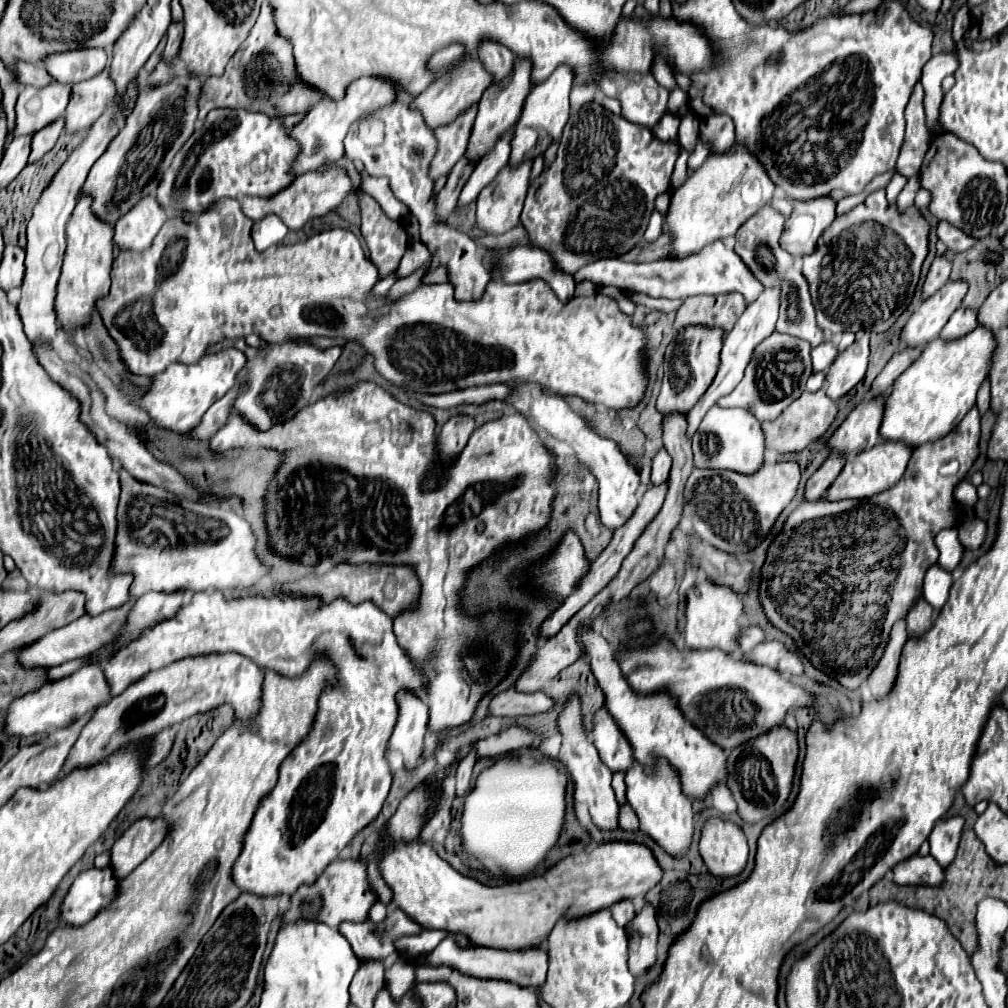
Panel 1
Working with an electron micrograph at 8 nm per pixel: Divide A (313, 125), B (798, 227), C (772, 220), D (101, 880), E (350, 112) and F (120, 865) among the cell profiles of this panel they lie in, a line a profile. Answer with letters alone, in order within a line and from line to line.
A E
B
C
D
F

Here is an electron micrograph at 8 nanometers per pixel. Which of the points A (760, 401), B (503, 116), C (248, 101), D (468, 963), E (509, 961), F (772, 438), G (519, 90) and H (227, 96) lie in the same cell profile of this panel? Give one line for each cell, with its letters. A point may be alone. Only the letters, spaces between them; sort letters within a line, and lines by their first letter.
A
B G
C H
D E
F

